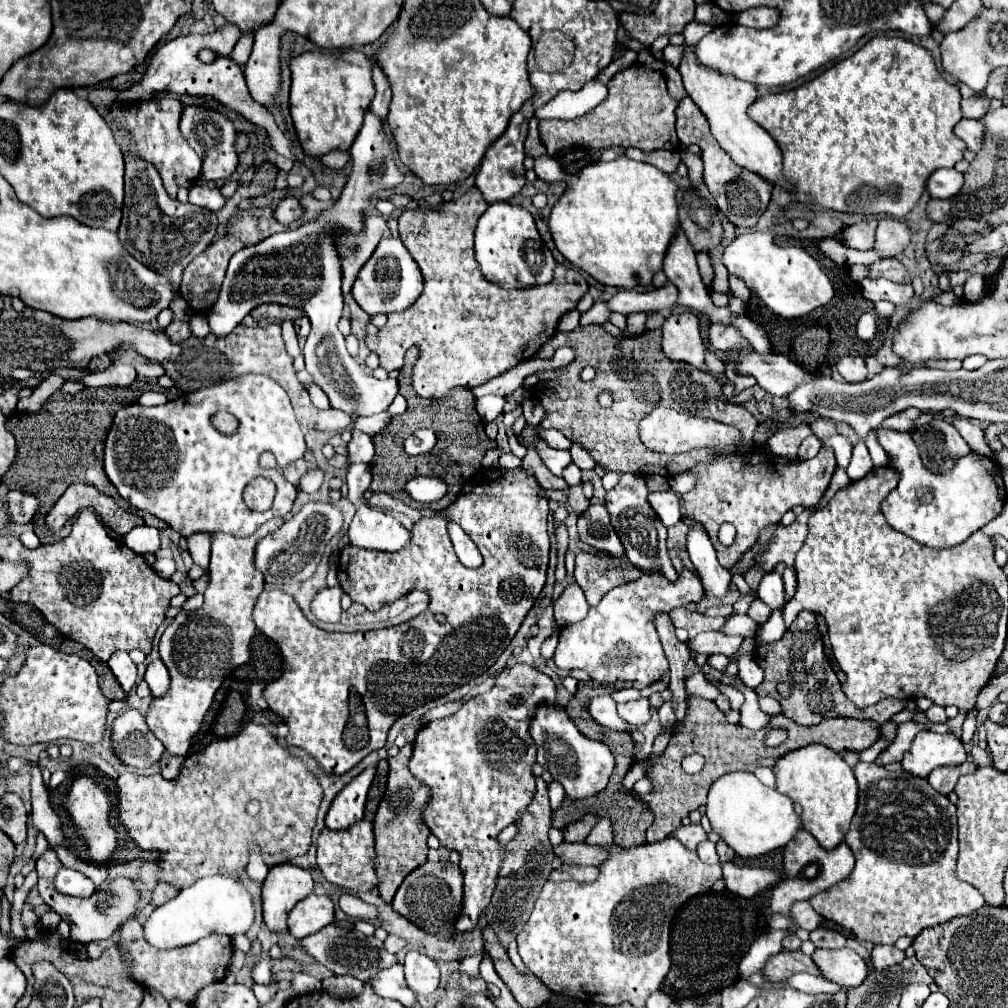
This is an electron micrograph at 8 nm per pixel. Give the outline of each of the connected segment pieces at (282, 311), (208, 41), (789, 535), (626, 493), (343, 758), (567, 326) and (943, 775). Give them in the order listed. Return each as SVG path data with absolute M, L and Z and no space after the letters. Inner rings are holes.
M268 303L268 305L262 305L262 307L256 307L252 313L250 313L256 321L260 321L262 317L270 317L270 319L298 319L304 315L302 309L296 309L296 307L286 307L286 305L274 305L274 303Z
M228 25L224 29L218 29L216 33L212 35L196 35L196 33L188 33L188 35L180 35L168 43L164 43L152 57L148 69L146 69L146 75L140 83L136 83L132 89L128 91L122 91L118 95L118 101L134 101L134 99L150 99L154 93L168 93L168 95L210 95L210 97L216 97L222 105L226 107L232 107L236 109L238 113L242 113L248 121L252 121L254 125L260 125L266 129L274 149L284 155L284 157L290 157L294 159L294 155L290 153L290 147L288 147L288 139L284 137L284 133L276 127L272 115L268 113L268 109L264 109L260 103L256 103L250 93L248 93L248 87L246 87L246 81L244 81L244 73L240 71L240 67L226 59L226 57L220 57L216 59L214 63L206 65L198 59L198 51L200 49L211 50L230 50L236 45L240 37L240 31L234 27L234 25Z
M804 509L798 519L792 523L792 527L780 527L776 529L776 543L772 543L772 547L768 547L768 551L764 555L760 555L760 567L764 567L766 571L772 571L780 561L786 563L786 567L794 567L794 559L796 553L800 551L800 547L806 541L808 535L808 519L814 513L814 509Z
M624 473L620 483L606 491L606 509L610 513L610 523L620 535L620 541L626 549L626 557L630 563L642 571L660 571L668 581L676 579L676 571L670 563L668 549L666 549L666 527L660 523L656 511L648 507L648 491L642 475Z
M480 469L476 475L472 475L472 479L468 479L466 487L460 491L460 497L446 509L446 515L448 515L452 521L456 521L456 523L466 531L466 535L476 543L478 551L482 553L484 563L482 563L478 569L468 569L468 567L464 567L464 565L460 563L460 559L458 559L458 555L456 555L456 551L454 551L454 545L452 545L452 541L450 541L450 535L448 535L448 531L446 531L446 519L444 519L444 517L434 517L434 519L422 517L422 519L412 527L412 545L406 547L406 549L402 549L402 551L396 551L396 553L372 551L372 549L360 549L360 547L354 547L354 545L346 545L346 547L342 549L342 553L340 553L338 581L340 581L340 587L352 597L352 601L362 603L362 605L364 605L366 609L370 609L370 611L378 611L378 609L384 607L386 603L392 603L392 601L396 601L396 599L408 595L408 593L414 591L414 589L426 591L426 593L430 595L428 609L424 611L420 617L414 617L414 619L410 619L410 621L406 621L406 623L402 623L402 625L396 625L396 627L390 627L390 629L378 629L378 631L364 631L364 633L362 633L362 631L358 631L358 633L330 633L330 631L324 631L324 629L318 629L316 625L312 625L312 623L304 617L304 613L302 613L302 609L298 607L298 603L294 601L294 597L288 595L288 593L278 591L278 589L270 589L270 591L264 591L264 593L258 597L258 601L256 601L256 605L254 605L254 623L256 623L256 627L258 627L266 637L270 637L270 639L280 647L282 657L284 657L284 673L282 673L280 679L272 681L272 683L264 689L264 699L266 699L268 707L288 725L288 729L290 729L290 733L286 735L286 743L288 743L288 745L304 749L310 757L314 757L314 759L318 761L318 765L324 769L324 773L328 773L328 775L344 775L344 773L348 773L354 765L358 765L368 753L372 753L372 751L376 751L376 749L382 749L382 747L386 745L388 731L390 731L390 727L394 725L394 721L396 721L398 717L406 715L408 711L412 711L412 709L416 709L418 705L424 705L424 703L428 703L428 701L432 701L432 699L436 699L436 697L448 695L450 691L458 689L458 687L464 685L464 683L470 683L472 679L476 679L478 675L482 675L484 671L488 671L488 669L496 663L496 659L502 655L502 651L508 647L508 643L510 643L512 637L516 635L518 627L522 625L526 613L528 613L530 607L534 605L534 601L536 601L536 597L538 597L538 593L542 591L544 581L546 581L548 553L550 553L550 539L548 539L548 533L546 533L548 499L538 497L538 489L540 489L540 485L538 485L538 481L534 479L534 475L528 473L528 471L524 471L524 469L514 469L514 471L504 471L504 469ZM434 615L441 623L438 623L438 621L434 619ZM352 687L354 687L354 691L360 695L360 703L364 705L364 711L366 711L366 719L368 719L368 737L370 737L368 743L364 743L364 739L360 737L360 735L362 735L362 733L358 733L360 727L354 727L354 725L350 727L349 716L352 715L352 711L349 713L349 709L350 689L352 689ZM394 689L404 689L404 691L402 691L402 695L398 695Z
M573 309L572 311L566 313L560 320L558 324L558 330L568 332L574 330L580 324L581 314L577 311L577 309Z
M968 761L962 763L962 765L958 765L958 767L938 767L938 769L934 769L934 771L928 775L928 781L930 781L930 785L932 785L936 791L948 795L948 793L954 791L956 779L958 779L960 775L964 775L964 773L972 773L974 769L976 769L976 765L974 765L974 763L968 763Z

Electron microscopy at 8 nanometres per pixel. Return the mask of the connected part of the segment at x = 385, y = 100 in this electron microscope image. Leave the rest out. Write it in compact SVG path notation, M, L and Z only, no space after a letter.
M374 63L372 79L374 79L374 85L376 85L376 97L374 97L372 105L370 105L370 111L380 121L384 121L386 115L388 115L388 107L390 107L390 85L388 85L388 79L384 77L384 73L380 71L380 67L376 63Z

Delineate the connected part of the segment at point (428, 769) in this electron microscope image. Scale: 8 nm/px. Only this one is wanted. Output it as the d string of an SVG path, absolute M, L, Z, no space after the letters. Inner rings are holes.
M518 661L496 677L488 693L466 701L454 715L424 725L416 735L410 773L430 789L430 801L422 809L422 821L444 847L460 851L460 869L464 871L464 911L460 923L456 923L456 931L460 933L472 931L478 925L480 913L490 905L500 863L506 855L506 845L498 841L498 835L504 827L518 821L536 793L536 779L532 773L536 743L530 737L530 721L540 705L556 705L556 685L542 671Z

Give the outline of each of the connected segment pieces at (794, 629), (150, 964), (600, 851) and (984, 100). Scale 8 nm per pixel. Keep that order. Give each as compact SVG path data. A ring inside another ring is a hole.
M802 611L792 623L790 631L786 631L780 641L758 647L754 653L754 659L764 671L764 681L756 687L756 693L778 699L782 705L782 713L788 719L796 721L798 725L810 727L820 723L826 717L854 717L854 719L872 719L876 723L886 723L892 719L892 715L904 709L904 701L894 697L884 699L870 709L858 709L858 707L852 707L852 703L848 703L848 697L842 693L840 681L824 655L824 645L816 625L816 615L810 611ZM778 683L788 685L792 689L792 695L782 697L776 689Z
M130 919L128 923L122 925L118 949L132 957L132 963L124 961L124 969L132 981L136 981L138 985L142 985L146 989L154 989L154 991L162 993L162 997L168 1003L172 999L180 999L192 1007L200 989L204 989L206 985L218 983L226 977L228 965L232 959L232 951L234 951L232 939L228 935L210 935L210 937L200 939L188 947L156 949L144 939L142 929L144 927L136 919Z
M568 843L554 847L556 855L562 859L562 863L578 863L578 865L600 865L604 859L608 859L608 851L600 845L588 845L588 843Z
M976 95L970 99L962 99L962 117L964 119L980 119L988 111L988 97Z

